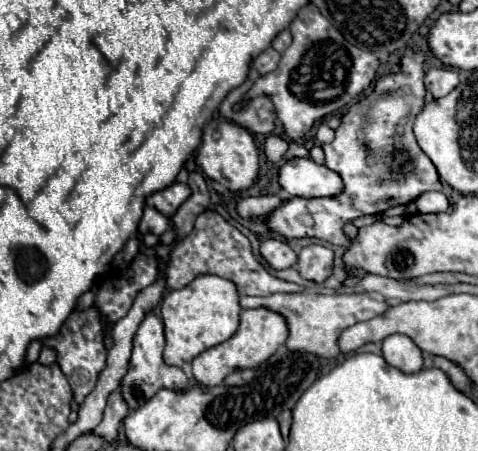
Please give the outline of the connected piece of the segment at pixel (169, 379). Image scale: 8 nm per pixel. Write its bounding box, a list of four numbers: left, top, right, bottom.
[120,311,188,411]

